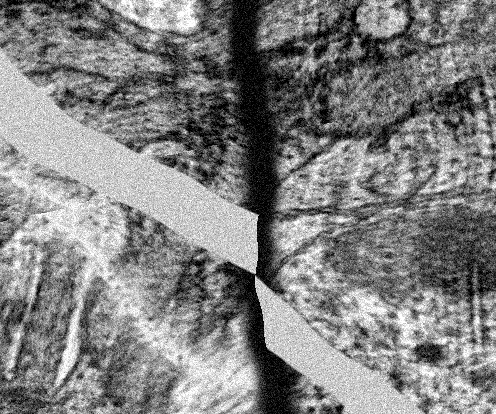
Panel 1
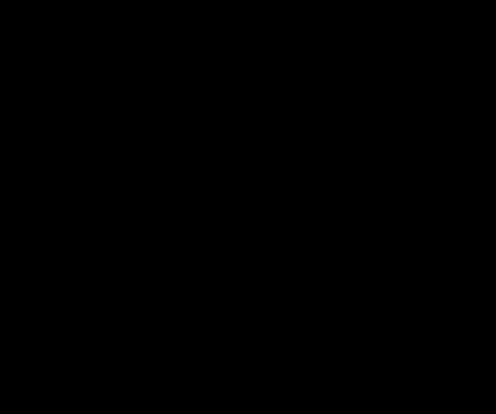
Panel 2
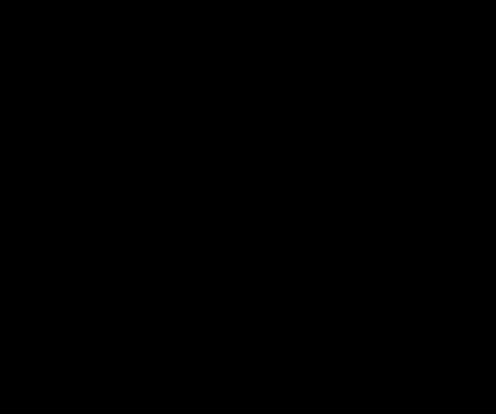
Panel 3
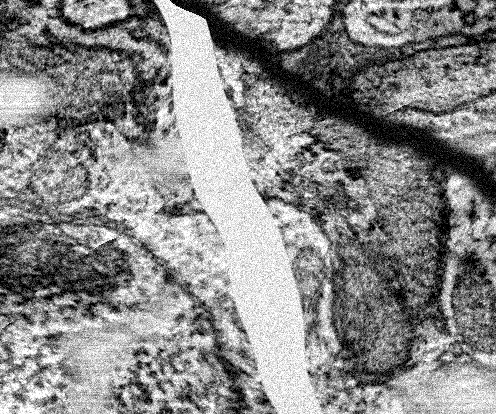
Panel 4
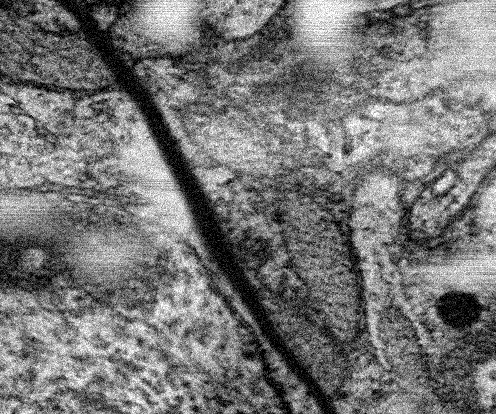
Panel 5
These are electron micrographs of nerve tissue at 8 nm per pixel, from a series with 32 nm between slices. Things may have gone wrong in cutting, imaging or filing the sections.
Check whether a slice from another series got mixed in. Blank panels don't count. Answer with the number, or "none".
none

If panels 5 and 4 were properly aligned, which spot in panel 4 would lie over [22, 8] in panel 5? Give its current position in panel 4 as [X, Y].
[11, 19]

